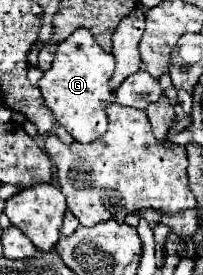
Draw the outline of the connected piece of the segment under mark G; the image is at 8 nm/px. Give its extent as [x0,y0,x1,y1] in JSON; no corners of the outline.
[40,27,116,143]

